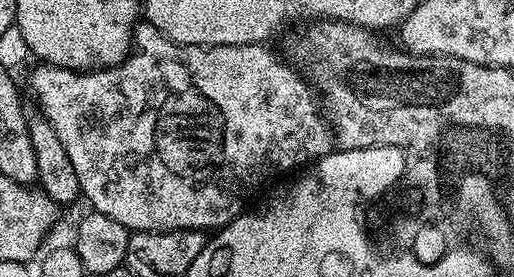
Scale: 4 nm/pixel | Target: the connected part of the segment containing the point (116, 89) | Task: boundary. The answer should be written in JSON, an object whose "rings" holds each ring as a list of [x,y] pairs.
{"rings":[[[140,23],[134,30],[134,44],[127,59],[121,65],[79,71],[40,63],[32,73],[32,93],[36,96],[41,111],[44,112],[41,113],[43,120],[48,121],[50,127],[54,127],[58,139],[62,139],[62,147],[66,147],[66,155],[70,163],[74,163],[80,192],[85,198],[88,196],[88,201],[92,204],[89,206],[95,212],[110,215],[110,219],[118,219],[118,223],[122,223],[129,231],[137,233],[169,233],[175,229],[219,231],[225,225],[229,225],[235,217],[240,216],[245,208],[244,201],[240,197],[246,196],[251,189],[258,188],[271,175],[272,169],[296,169],[304,164],[307,166],[327,153],[333,152],[334,149],[334,133],[325,114],[319,108],[316,110],[312,106],[313,90],[306,84],[305,78],[283,56],[275,57],[267,49],[268,47],[264,43],[175,45],[152,25]]]}

